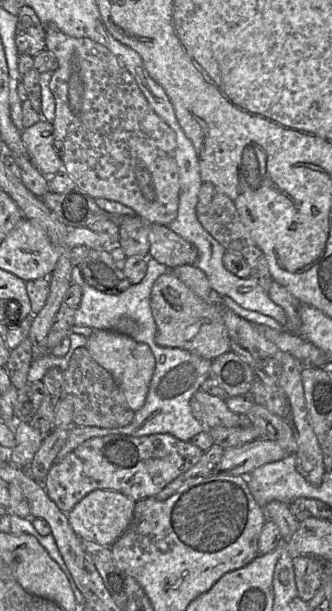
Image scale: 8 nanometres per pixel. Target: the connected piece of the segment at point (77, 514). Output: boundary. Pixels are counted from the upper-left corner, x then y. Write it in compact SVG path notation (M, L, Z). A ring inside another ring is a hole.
M97 489L83 497L67 516L70 526L82 540L111 547L130 524L134 507L135 501L121 492Z

